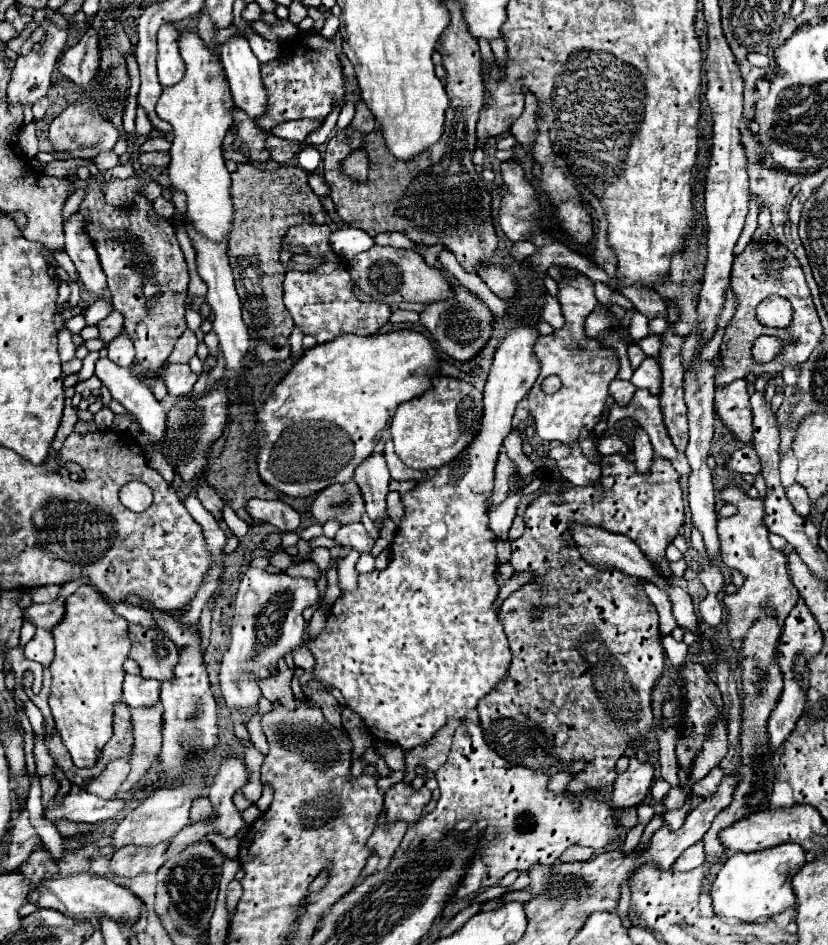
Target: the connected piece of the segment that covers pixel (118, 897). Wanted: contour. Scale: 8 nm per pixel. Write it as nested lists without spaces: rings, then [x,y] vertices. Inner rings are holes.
[[[70,874],[70,876],[50,876],[44,878],[38,886],[34,886],[28,896],[26,902],[36,904],[38,908],[54,908],[62,914],[68,914],[70,918],[100,918],[100,916],[110,916],[114,920],[124,920],[126,924],[136,924],[142,912],[142,904],[140,898],[120,886],[110,882],[104,876],[96,876],[96,874]]]

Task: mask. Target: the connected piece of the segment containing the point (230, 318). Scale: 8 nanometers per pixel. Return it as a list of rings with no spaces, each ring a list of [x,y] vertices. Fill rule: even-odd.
[[[184,222],[184,224],[186,224],[186,234],[188,234],[188,238],[190,238],[190,242],[192,242],[194,250],[196,250],[198,276],[208,286],[206,302],[212,306],[212,312],[214,312],[214,322],[212,324],[214,324],[214,332],[220,338],[220,348],[224,352],[226,370],[230,370],[230,374],[240,374],[242,372],[242,360],[246,356],[250,338],[248,338],[248,328],[246,328],[244,320],[242,320],[242,314],[240,314],[240,298],[236,294],[232,269],[228,264],[228,254],[226,254],[228,244],[226,242],[220,242],[220,244],[212,242],[206,236],[198,234],[190,222]]]

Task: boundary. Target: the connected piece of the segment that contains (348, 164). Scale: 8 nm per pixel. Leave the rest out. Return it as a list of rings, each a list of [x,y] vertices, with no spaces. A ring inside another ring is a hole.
[[[364,150],[352,152],[344,162],[344,172],[352,178],[358,178],[360,182],[368,176],[368,160],[364,156]]]

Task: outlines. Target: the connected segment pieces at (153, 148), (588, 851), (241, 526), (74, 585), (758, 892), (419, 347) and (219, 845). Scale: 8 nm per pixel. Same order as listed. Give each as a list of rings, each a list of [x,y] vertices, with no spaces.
[[[156,137],[147,140],[145,143],[141,145],[140,152],[149,153],[149,152],[165,152],[168,153],[171,148],[171,143],[167,141],[165,138]]]
[[[570,846],[562,856],[560,862],[580,862],[580,860],[590,860],[596,852],[592,848],[582,848],[582,846]]]
[[[224,502],[224,522],[228,524],[228,528],[232,530],[232,534],[234,534],[236,538],[244,538],[246,532],[248,532],[248,528],[250,528],[244,520],[240,520],[240,518],[228,508],[226,502]]]
[[[81,577],[78,580],[64,584],[60,587],[60,596],[58,597],[58,600],[64,602],[67,597],[72,595],[75,590],[77,590],[83,584],[90,584],[89,579],[86,577]]]
[[[792,842],[772,846],[762,852],[736,852],[732,854],[724,866],[718,870],[710,898],[712,898],[712,908],[718,916],[724,918],[736,918],[742,922],[758,922],[766,920],[772,914],[780,914],[788,908],[794,908],[794,890],[792,890],[792,876],[804,866],[804,850],[802,846],[796,846]]]
[[[398,330],[374,336],[344,334],[332,342],[306,350],[286,372],[286,376],[272,388],[272,394],[258,410],[256,426],[262,430],[262,440],[256,440],[256,464],[262,482],[290,498],[308,498],[332,484],[346,484],[356,466],[368,454],[372,454],[398,404],[420,396],[430,388],[432,376],[438,374],[438,360],[430,340],[414,330]]]
[[[216,832],[212,834],[206,834],[206,840],[228,860],[236,860],[238,858],[238,846],[240,846],[240,838],[234,836],[234,838],[224,838],[224,836],[218,836]]]

